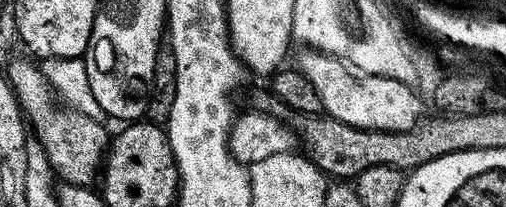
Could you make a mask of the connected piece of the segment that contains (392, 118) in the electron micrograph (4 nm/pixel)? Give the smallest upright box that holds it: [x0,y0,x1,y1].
[297,50,423,132]

